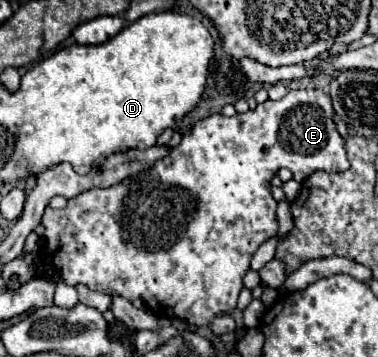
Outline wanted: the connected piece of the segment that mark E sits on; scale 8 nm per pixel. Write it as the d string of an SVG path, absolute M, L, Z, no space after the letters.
M295 89L295 91L289 91L279 101L267 99L265 103L257 105L255 111L237 113L233 117L225 117L221 113L209 115L209 117L197 121L193 125L193 129L187 135L183 135L181 143L177 147L173 147L163 159L159 159L159 163L155 163L155 167L151 167L151 171L143 171L143 175L135 175L135 179L125 179L123 183L117 183L115 187L85 191L85 193L77 195L75 199L69 199L69 203L63 209L53 209L47 205L47 209L43 213L43 221L41 221L45 227L41 257L47 265L51 265L59 273L61 281L65 281L71 287L83 283L89 289L101 291L107 295L123 295L129 301L141 299L141 301L145 301L149 311L153 311L157 317L179 317L179 319L185 319L195 329L207 327L211 323L211 319L215 319L217 315L231 313L235 309L239 291L243 289L243 275L249 271L253 253L259 249L261 243L265 243L267 239L277 235L277 217L275 217L277 201L271 195L271 179L277 175L277 171L281 167L287 167L297 181L307 179L309 175L313 175L319 169L327 171L327 173L347 171L349 161L347 161L345 141L337 133L333 115L335 115L335 109L331 105L331 97L323 89Z

